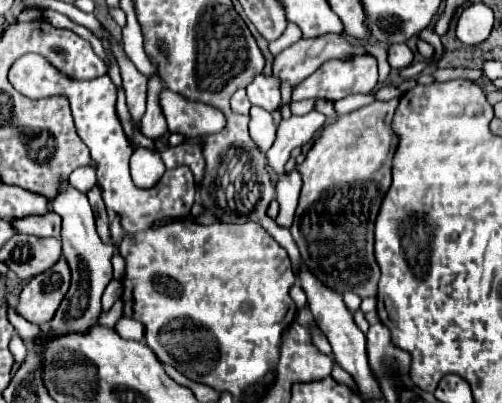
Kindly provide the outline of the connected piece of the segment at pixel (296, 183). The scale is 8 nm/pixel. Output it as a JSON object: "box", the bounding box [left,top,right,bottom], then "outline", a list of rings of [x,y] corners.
{"box":[276,169,302,229],"outline":[[[296,169],[290,175],[282,175],[280,181],[278,181],[276,195],[278,195],[278,203],[280,203],[280,213],[276,217],[276,223],[280,227],[288,229],[292,225],[298,195],[300,195],[300,185],[302,185],[302,179],[300,179]]]}

